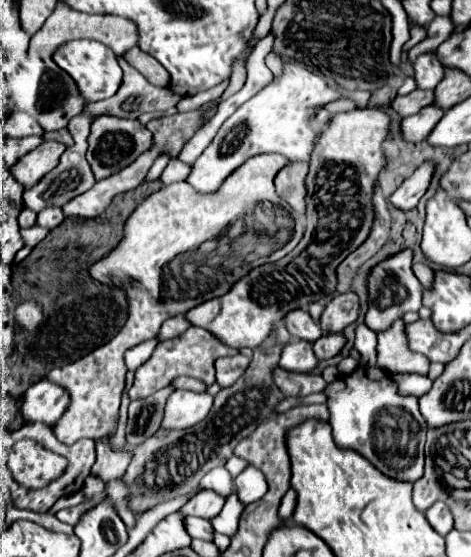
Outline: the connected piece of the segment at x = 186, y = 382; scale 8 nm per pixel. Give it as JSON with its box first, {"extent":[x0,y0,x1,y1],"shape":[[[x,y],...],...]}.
{"extent":[172,377,206,393],"shape":[[[178,377],[178,379],[174,379],[174,381],[172,381],[172,387],[174,387],[174,389],[188,389],[188,391],[196,391],[196,393],[206,391],[204,383],[202,383],[202,381],[196,381],[196,379],[192,379],[192,377]]]}

